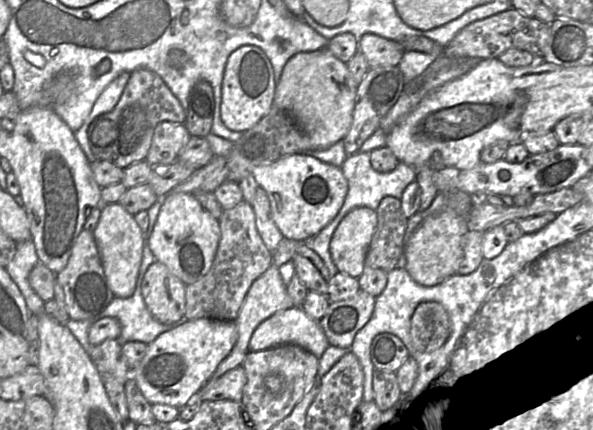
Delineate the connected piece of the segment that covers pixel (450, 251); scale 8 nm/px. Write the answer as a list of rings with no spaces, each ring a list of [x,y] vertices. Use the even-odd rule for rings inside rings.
[[[445,208],[426,218],[415,230],[405,246],[405,269],[422,286],[434,286],[457,273],[463,257],[463,238],[468,231],[468,220],[455,209]]]

